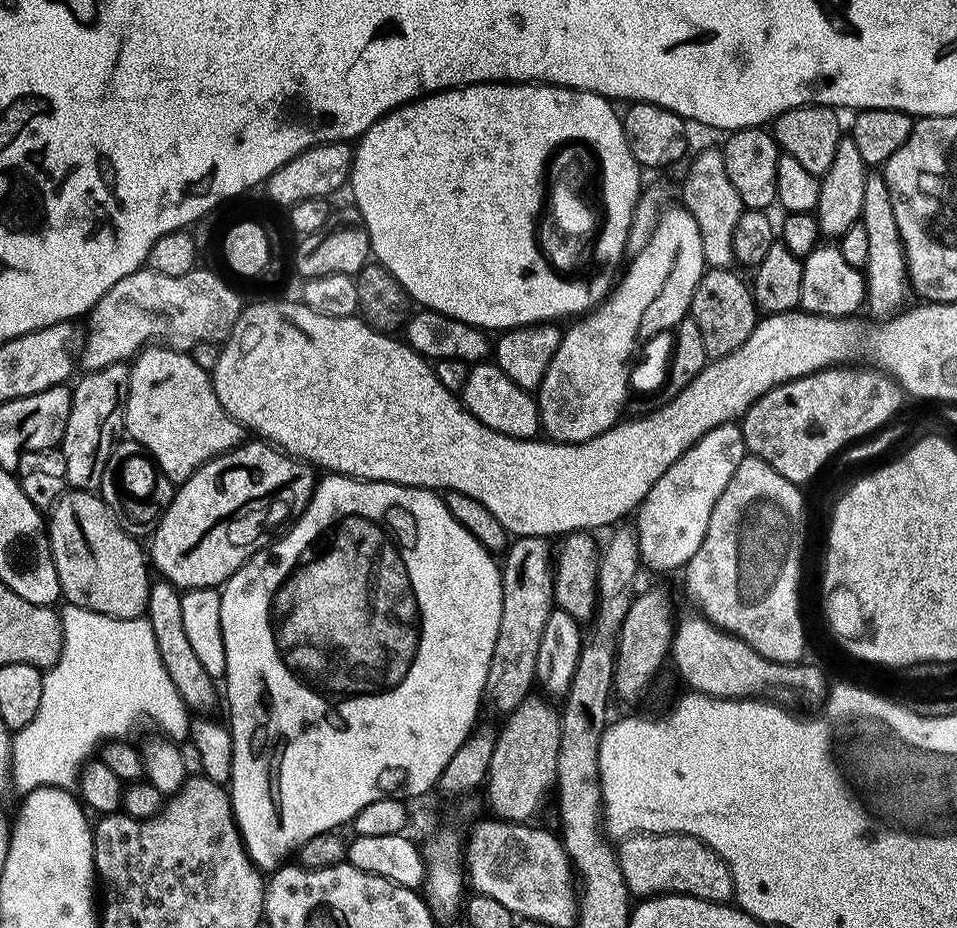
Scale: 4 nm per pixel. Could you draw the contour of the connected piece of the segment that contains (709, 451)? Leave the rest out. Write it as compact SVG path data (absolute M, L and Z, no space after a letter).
M723 424L710 429L697 444L690 446L690 450L686 450L673 462L670 470L666 470L666 474L662 474L658 482L654 482L654 486L634 513L640 559L653 573L672 572L675 568L683 569L688 560L694 558L694 554L698 554L698 546L702 546L702 538L706 538L706 526L710 522L714 502L718 502L722 490L726 490L734 470L738 470L738 462L742 462L745 455L744 435L740 424Z

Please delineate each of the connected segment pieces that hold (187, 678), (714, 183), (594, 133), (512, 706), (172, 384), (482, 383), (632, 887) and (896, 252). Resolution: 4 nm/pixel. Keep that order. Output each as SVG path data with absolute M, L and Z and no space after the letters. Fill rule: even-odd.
M155 579L149 585L146 618L154 630L155 641L158 642L159 656L162 658L163 666L170 674L170 680L175 684L179 696L182 697L191 711L198 714L212 714L210 712L214 711L219 704L221 707L222 696L215 677L203 669L202 662L195 656L195 651L191 649L190 642L187 641L186 630L183 629L181 598L182 594L179 589L173 587L168 580Z
M719 147L704 148L696 157L691 157L692 165L688 168L688 177L684 180L683 207L698 222L698 234L702 234L702 254L708 268L731 269L734 264L732 243L734 242L734 226L738 226L738 218L746 211L742 198L738 198L738 190L726 175L726 162L723 151Z
M497 82L495 84L467 84L464 88L447 88L445 92L433 92L430 96L411 100L401 108L387 112L377 124L368 127L364 135L355 141L352 156L350 189L352 188L352 196L356 199L353 200L354 206L362 214L366 222L366 230L370 234L372 256L383 264L387 272L394 274L394 278L408 291L409 297L415 303L416 300L420 303L417 305L472 324L476 328L485 330L526 328L533 324L560 322L563 316L580 318L593 311L596 305L603 303L617 283L618 273L626 260L624 247L630 230L631 215L642 191L640 163L634 158L634 154L630 154L621 113L615 112L612 108L615 108L613 101L608 97L599 96L593 92L583 92L577 88L539 82ZM564 136L584 136L584 140L592 140L592 144L600 148L600 160L604 160L603 188L605 188L605 200L608 200L606 210L610 210L610 216L612 216L612 244L598 246L602 268L598 268L598 272L590 280L584 280L584 282L570 282L564 278L558 280L556 276L548 272L544 262L538 258L538 238L553 238L554 224L560 224L558 216L548 216L548 212L540 208L540 204L544 204L544 200L540 200L540 164L544 164L544 152L548 152L548 148L552 148L556 140L564 140Z
M517 536L503 553L502 567L498 575L502 582L502 618L496 625L494 654L490 658L490 676L494 683L492 700L500 714L513 712L533 691L538 666L538 646L542 646L542 630L546 630L546 618L554 611L554 548L543 536Z
M145 346L136 353L130 364L130 386L124 407L123 431L151 457L159 475L173 481L176 486L189 480L206 462L234 450L245 443L246 430L218 402L209 369L198 366L188 352L163 346Z
M481 362L469 367L462 403L478 422L507 436L531 440L541 431L540 406L537 397L522 386L514 386L495 362Z
M679 832L663 834L637 834L619 841L618 859L622 878L626 882L629 893L636 898L654 896L693 896L699 900L711 900L713 904L723 904L733 899L732 875L726 862L712 849L707 848L695 836L681 836Z
M869 171L866 178L866 195L862 198L860 220L866 226L870 241L870 254L863 267L866 273L866 308L876 315L873 317L891 318L905 307L904 299L910 296L908 260L904 256L904 243L898 234L898 222L894 222L890 190L886 190L886 182L879 171Z

